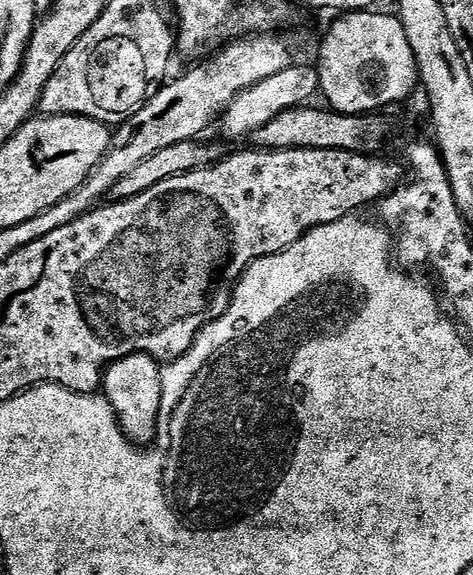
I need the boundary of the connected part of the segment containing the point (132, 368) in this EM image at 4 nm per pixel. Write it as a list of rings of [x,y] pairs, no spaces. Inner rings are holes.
[[[127,356],[108,365],[102,385],[103,395],[120,422],[120,429],[137,446],[148,446],[156,439],[156,423],[162,402],[162,368],[150,356]]]

